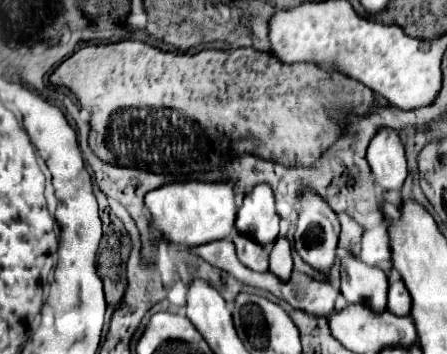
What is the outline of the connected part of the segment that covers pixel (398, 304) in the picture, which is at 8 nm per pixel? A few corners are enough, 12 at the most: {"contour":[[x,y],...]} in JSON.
{"contour":[[403,281],[389,285],[387,309],[395,315],[411,313],[411,295]]}

